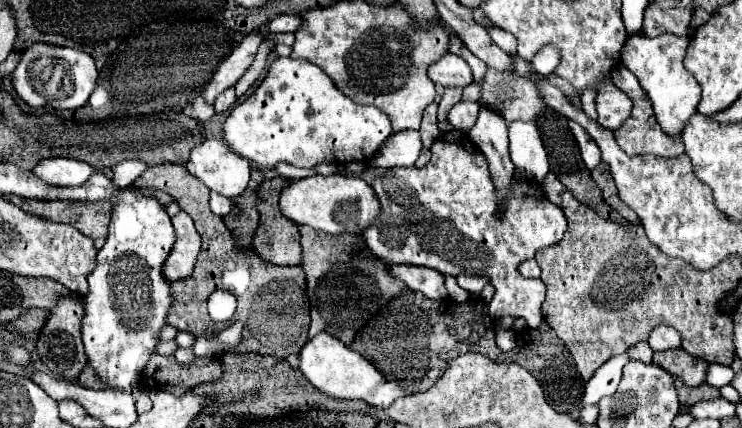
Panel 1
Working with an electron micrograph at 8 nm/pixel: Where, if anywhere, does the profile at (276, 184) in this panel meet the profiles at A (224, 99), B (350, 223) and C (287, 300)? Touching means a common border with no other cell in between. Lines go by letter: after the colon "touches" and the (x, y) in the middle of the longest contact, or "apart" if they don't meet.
A: apart
B: touches (281, 209)
C: touches (272, 262)

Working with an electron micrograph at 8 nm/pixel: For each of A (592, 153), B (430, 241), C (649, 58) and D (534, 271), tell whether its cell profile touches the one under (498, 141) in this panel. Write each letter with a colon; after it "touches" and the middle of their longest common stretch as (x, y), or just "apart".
A: apart
B: touches (488, 167)
C: apart
D: apart

